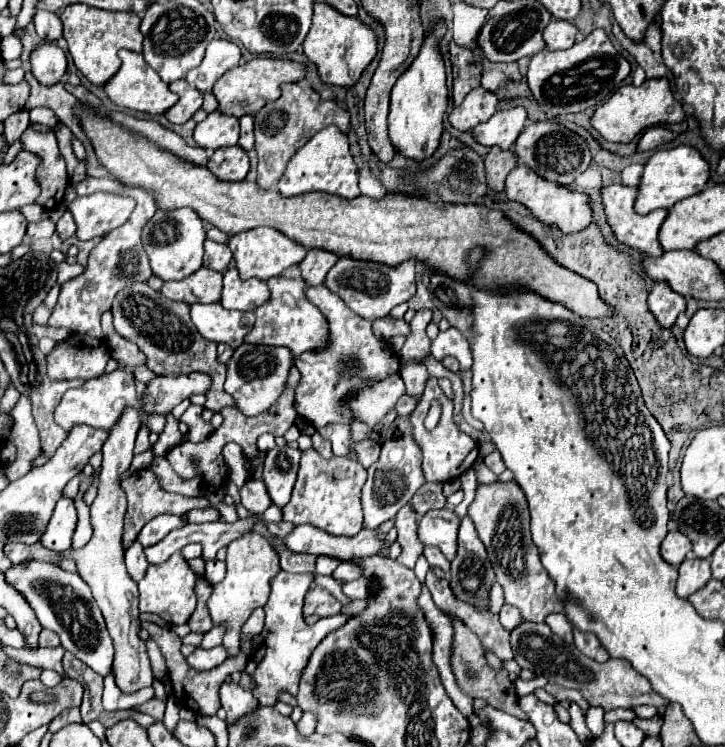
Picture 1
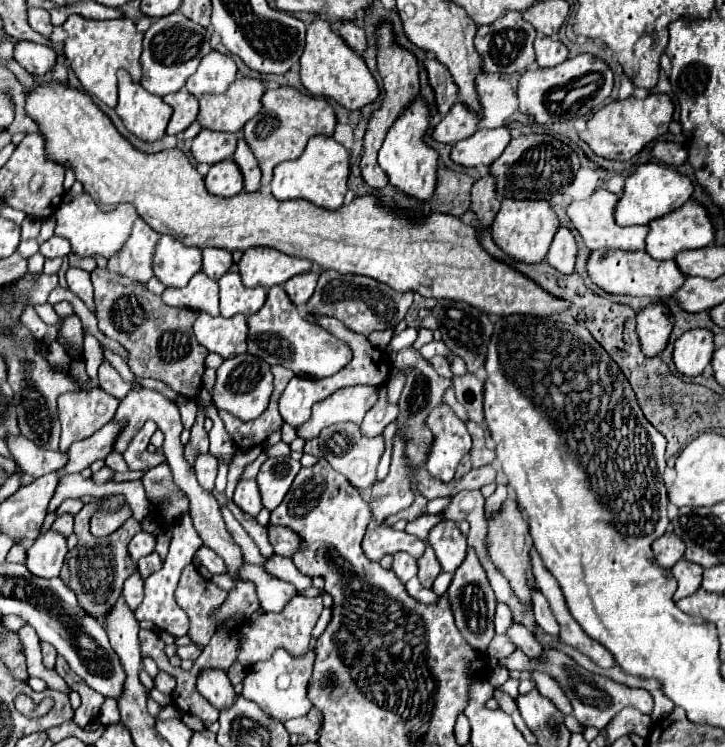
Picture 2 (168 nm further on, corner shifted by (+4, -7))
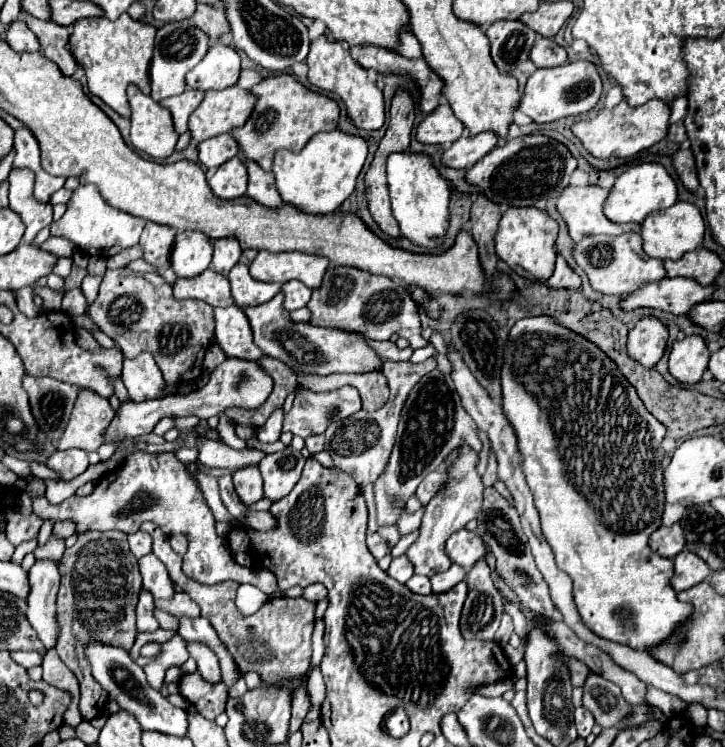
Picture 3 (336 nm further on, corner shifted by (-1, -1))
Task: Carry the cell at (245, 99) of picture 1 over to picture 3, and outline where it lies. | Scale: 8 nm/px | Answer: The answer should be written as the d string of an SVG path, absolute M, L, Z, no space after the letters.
M238 85L222 91L206 91L202 105L190 115L188 127L192 131L192 143L198 145L204 139L230 133L242 127L256 105L256 95Z

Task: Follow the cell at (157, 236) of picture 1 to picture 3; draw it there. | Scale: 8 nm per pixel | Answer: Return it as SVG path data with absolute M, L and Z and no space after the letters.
M182 231L174 239L170 267L178 277L196 277L212 261L212 241L200 231Z

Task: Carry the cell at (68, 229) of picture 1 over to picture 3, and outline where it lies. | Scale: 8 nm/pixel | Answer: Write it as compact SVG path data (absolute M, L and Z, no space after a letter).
M50 237L50 239L44 241L40 247L42 247L44 251L54 253L56 257L72 257L74 251L76 251L76 247L72 245L72 241L66 241L66 239L62 239L62 237Z

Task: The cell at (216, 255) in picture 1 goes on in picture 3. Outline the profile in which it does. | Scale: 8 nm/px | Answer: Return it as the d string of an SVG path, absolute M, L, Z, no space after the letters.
M216 239L214 241L214 257L212 257L212 269L220 275L228 275L228 271L238 263L240 259L240 245L236 239Z

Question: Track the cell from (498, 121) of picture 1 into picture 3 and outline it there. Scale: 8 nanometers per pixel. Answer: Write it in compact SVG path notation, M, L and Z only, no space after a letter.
M478 133L460 137L458 141L452 143L450 149L444 151L442 163L448 167L458 167L458 169L470 169L474 163L478 163L490 149L498 145L498 135L496 133Z

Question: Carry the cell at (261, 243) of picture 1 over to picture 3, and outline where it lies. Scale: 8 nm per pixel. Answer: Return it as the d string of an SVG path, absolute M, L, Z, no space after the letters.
M258 251L256 259L250 263L250 275L258 281L280 285L290 279L298 279L306 283L310 289L316 289L322 283L328 263L330 261L326 261L326 257L302 251L288 251L288 253Z

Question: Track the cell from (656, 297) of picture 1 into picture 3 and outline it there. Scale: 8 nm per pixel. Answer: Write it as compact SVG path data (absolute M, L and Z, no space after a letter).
M654 315L642 317L628 335L628 355L644 367L654 367L666 349L668 327Z

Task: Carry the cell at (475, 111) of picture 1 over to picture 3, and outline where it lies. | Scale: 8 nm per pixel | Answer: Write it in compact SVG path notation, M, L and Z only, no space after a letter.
M440 105L434 109L416 131L416 139L420 143L440 143L440 145L452 145L464 131L462 121L458 121L450 109L450 105Z

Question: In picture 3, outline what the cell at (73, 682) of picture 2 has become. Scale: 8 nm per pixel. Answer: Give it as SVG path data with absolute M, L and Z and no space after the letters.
M122 531L80 533L78 541L64 551L60 559L60 573L62 583L56 597L56 651L80 683L80 713L90 721L104 711L108 693L94 681L90 665L88 661L84 661L84 643L88 641L88 633L100 633L102 641L120 645L130 651L136 639L134 609L138 601L138 591L142 587L142 577L138 569L138 559L130 553L126 533Z

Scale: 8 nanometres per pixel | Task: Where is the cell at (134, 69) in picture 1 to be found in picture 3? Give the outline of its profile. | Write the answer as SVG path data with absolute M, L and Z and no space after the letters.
M136 85L128 87L128 103L132 109L132 145L152 157L168 157L178 141L170 111L160 103L154 103L154 99L144 95Z

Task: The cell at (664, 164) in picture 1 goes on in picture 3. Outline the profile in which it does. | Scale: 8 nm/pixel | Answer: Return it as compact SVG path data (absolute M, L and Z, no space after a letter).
M640 163L640 165L630 167L628 171L624 171L616 179L616 183L610 191L610 197L606 199L604 213L614 223L630 223L630 221L642 223L648 213L658 211L658 209L668 209L676 203L676 199L678 199L676 183L668 175L664 165L660 165L660 163Z

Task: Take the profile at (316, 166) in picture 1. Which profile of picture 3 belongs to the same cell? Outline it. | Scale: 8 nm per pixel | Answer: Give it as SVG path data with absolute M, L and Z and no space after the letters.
M324 131L314 135L300 153L278 151L274 157L276 189L284 203L292 203L306 213L332 213L336 211L354 191L356 177L366 161L368 147L360 135L344 131Z

